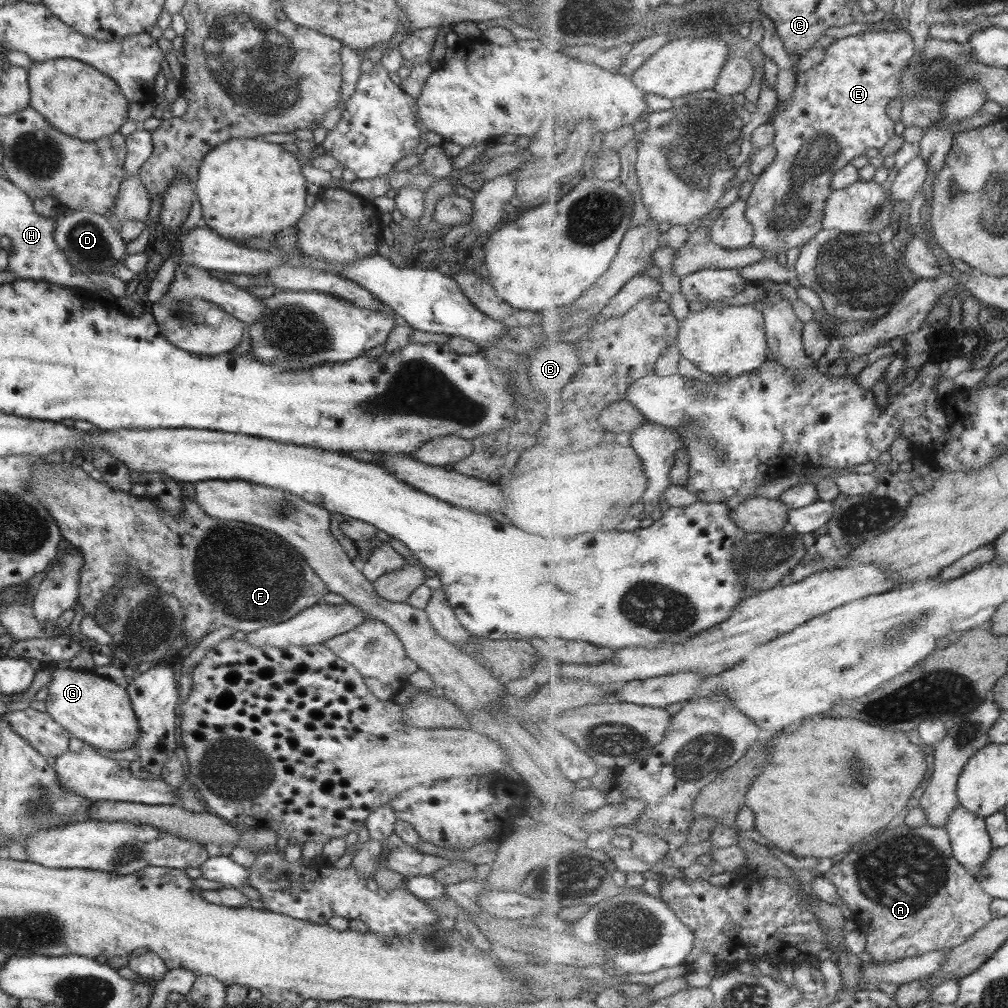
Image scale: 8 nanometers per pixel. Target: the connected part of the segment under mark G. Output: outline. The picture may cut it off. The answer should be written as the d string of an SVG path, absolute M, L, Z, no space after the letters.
M50 666L45 712L71 737L100 750L122 751L131 747L139 731L125 686L92 671Z

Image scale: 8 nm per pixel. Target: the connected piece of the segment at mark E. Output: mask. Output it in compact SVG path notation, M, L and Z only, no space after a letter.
M907 28L899 31L863 31L857 35L849 35L837 39L834 43L826 46L824 48L824 58L817 66L796 75L796 86L789 106L785 109L776 107L776 110L771 115L770 123L775 130L775 139L772 144L777 149L775 160L767 167L767 170L764 170L758 176L750 196L746 200L748 204L746 216L754 226L753 245L761 250L787 252L789 248L795 248L795 246L803 247L804 244L807 244L820 230L824 229L824 208L827 206L828 198L833 192L831 183L835 173L845 165L849 165L853 158L865 154L869 148L883 148L900 131L901 128L887 114L887 104L889 104L889 100L892 98L901 99L904 96L902 94L902 86L900 85L900 76L904 74L904 70L908 68L917 54L913 37Z

